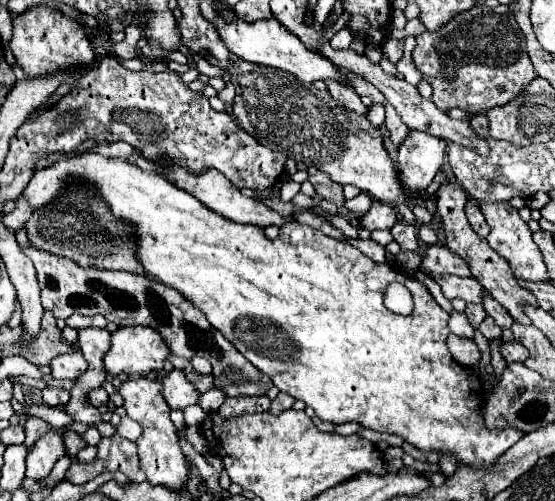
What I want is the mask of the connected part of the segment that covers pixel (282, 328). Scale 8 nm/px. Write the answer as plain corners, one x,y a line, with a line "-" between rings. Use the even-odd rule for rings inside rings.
93,152
77,154
75,158
67,158
67,160
55,162
53,166
35,172
31,182
29,182
29,186
27,186
27,192
25,192
31,208
39,206
39,194
51,194
55,198
59,192
63,192
65,184
67,184
63,180
69,180
69,176
77,176
77,178
89,180
89,184
93,184
95,192
99,196
103,196
105,202
111,206
113,216
123,218
123,220
135,224
135,228
137,228
137,240
139,240
139,256
141,256
141,262
143,262
145,270
153,278
157,278
165,286
171,286
171,288
179,290
187,300
191,300
199,310
203,310
207,320
211,322
211,326
217,328
251,364
255,364
261,372
265,372
281,392
287,392
287,394
291,394
297,400
303,400
307,406
311,406
315,410
315,414
321,420
331,422
331,424
357,422
363,428
371,428
375,432
397,434
405,442
413,444
415,448
419,448
423,452
439,452
443,456
453,456
463,466
479,466
479,468
491,468
519,438
525,436
525,432
521,432
517,428
489,430
485,426
483,412
481,412
483,400
481,400
481,394
477,394
477,392
481,392
481,386
473,386
471,384
471,376
467,374
467,370
459,362
453,360
453,356
449,354
447,344
445,344
445,340
447,340
447,336
451,332
449,326
447,326
449,314
441,310
441,306
431,298
431,294
425,290
423,284
419,284
413,278
407,278
403,272
391,268
389,264
375,264
373,260
363,256
357,248
353,248
349,242
343,244
343,242
339,242
335,238
325,236
321,230
303,226
299,222
289,222
289,224
281,226
279,228
279,236
275,240
269,240
269,238
265,238
261,226
237,224
237,222
231,222
231,220
225,220
225,218
217,216
209,208
205,208
205,204
201,204
197,198
193,198
191,194
185,194
185,190
177,188
175,184
171,184
169,180
161,178
159,174
143,172
143,170
139,170
137,166
129,164
123,158
105,158
105,156
99,156
99,154
93,154
-
391,282
399,282
399,284
407,286
407,290
411,292
415,308
413,308
413,312
409,316
399,316
399,314
393,314
391,310
385,308
383,294
385,294
385,290
387,290
387,286

